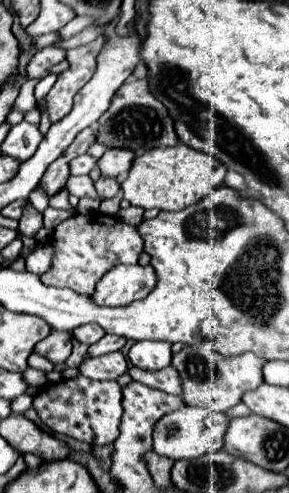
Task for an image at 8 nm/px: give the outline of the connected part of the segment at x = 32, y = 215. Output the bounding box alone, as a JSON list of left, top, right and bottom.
[18,203,42,237]

